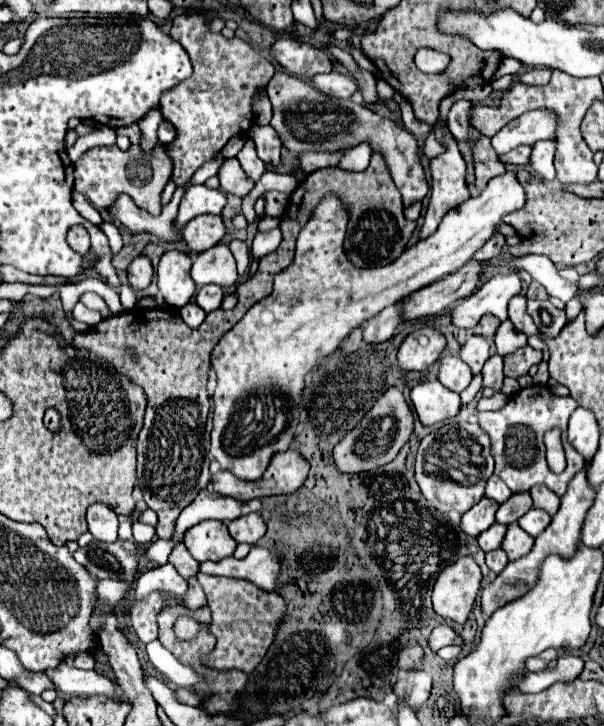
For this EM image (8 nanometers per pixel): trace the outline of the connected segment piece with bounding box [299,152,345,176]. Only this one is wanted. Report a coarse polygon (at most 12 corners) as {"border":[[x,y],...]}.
{"border":[[345,152],[301,154],[299,170],[307,176],[335,166]]}

